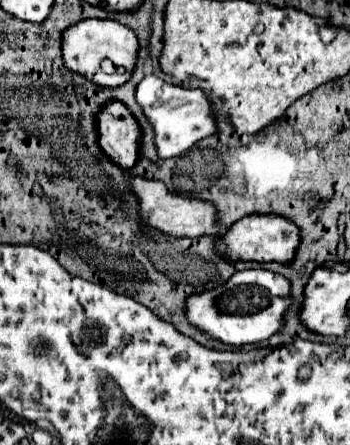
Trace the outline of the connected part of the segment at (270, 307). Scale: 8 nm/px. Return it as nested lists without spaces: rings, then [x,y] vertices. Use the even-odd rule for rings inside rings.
[[[245,269],[237,271],[227,283],[201,295],[187,299],[187,319],[203,329],[207,335],[229,343],[247,345],[259,343],[275,335],[283,327],[283,315],[291,305],[291,281],[287,277],[271,273],[267,269]]]

